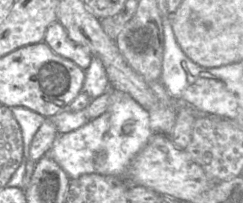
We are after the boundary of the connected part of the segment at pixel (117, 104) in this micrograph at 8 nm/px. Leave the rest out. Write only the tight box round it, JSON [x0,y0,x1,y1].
[46,89,153,179]

